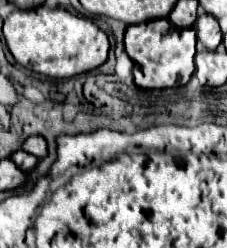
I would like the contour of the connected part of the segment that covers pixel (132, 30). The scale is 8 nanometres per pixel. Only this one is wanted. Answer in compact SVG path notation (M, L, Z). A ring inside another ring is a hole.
M166 18L150 20L144 24L128 26L124 38L126 54L134 62L134 80L140 88L172 88L184 86L194 74L194 54L196 54L196 30L176 30Z

